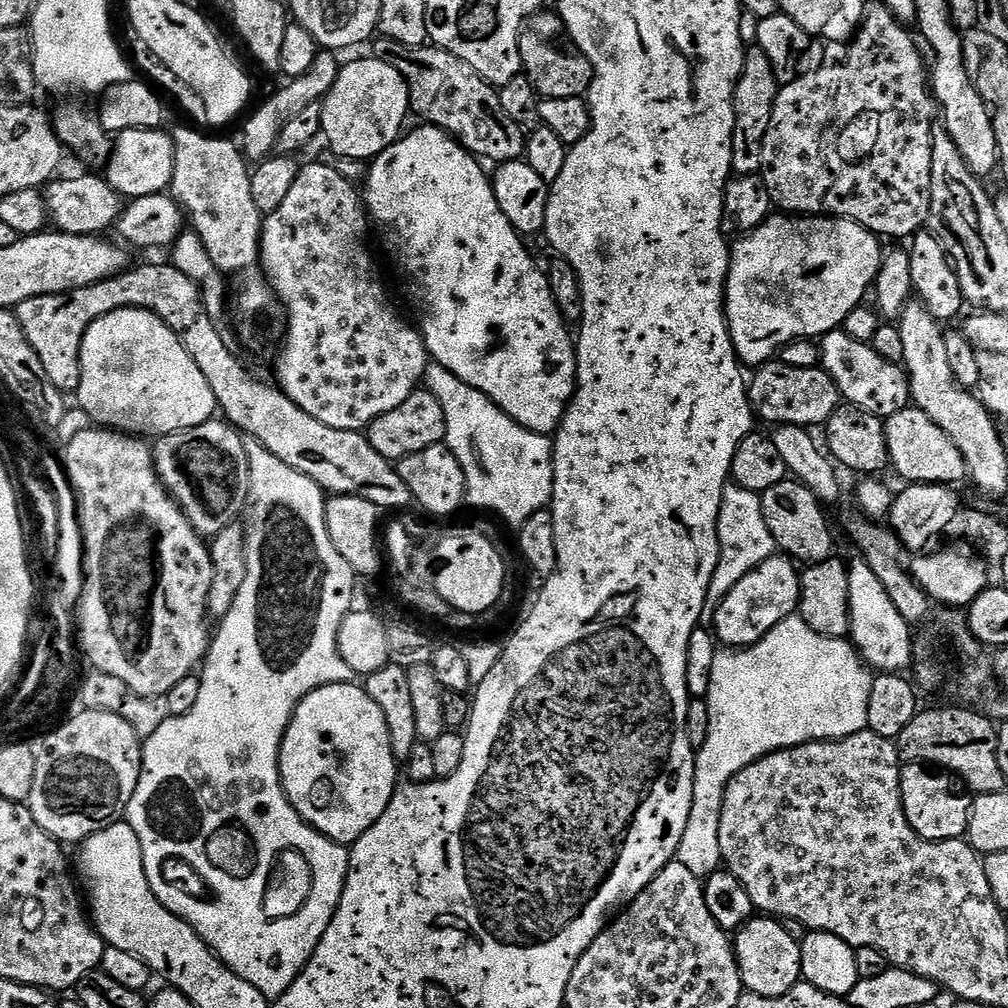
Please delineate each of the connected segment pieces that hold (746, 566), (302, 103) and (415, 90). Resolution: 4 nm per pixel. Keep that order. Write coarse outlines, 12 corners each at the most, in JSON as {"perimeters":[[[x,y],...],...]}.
{"perimeters":[[[728,483],[719,560],[700,624],[754,567],[775,555],[761,495]],[[332,50],[287,81],[244,124],[249,161],[273,155],[278,134],[318,104],[342,67]],[[383,38],[411,111],[467,152],[501,165],[526,133],[499,91],[444,48]]]}

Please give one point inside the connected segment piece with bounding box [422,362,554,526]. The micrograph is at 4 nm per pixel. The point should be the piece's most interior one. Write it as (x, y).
(508, 469)

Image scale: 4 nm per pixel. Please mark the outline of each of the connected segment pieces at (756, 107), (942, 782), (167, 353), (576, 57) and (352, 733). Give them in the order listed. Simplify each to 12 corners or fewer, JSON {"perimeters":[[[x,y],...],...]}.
{"perimeters":[[[758,46],[734,90],[732,171],[755,176],[778,91]],[[922,764],[900,769],[902,806],[927,840],[967,833],[963,780]],[[145,308],[86,330],[78,407],[137,438],[218,412],[178,334]],[[555,11],[520,33],[520,62],[543,99],[583,97],[592,61]],[[315,688],[280,747],[284,796],[335,844],[396,792],[374,698]]]}

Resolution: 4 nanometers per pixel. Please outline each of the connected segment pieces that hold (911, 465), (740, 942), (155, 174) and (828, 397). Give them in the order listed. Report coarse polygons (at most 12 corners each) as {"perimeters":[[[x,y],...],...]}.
{"perimeters":[[[921,408],[884,420],[891,471],[956,486],[962,452]],[[779,919],[735,933],[747,991],[778,998],[801,983],[800,941]],[[117,132],[106,161],[122,198],[167,193],[174,140]],[[823,367],[755,369],[752,411],[771,426],[827,425],[841,407]]]}

